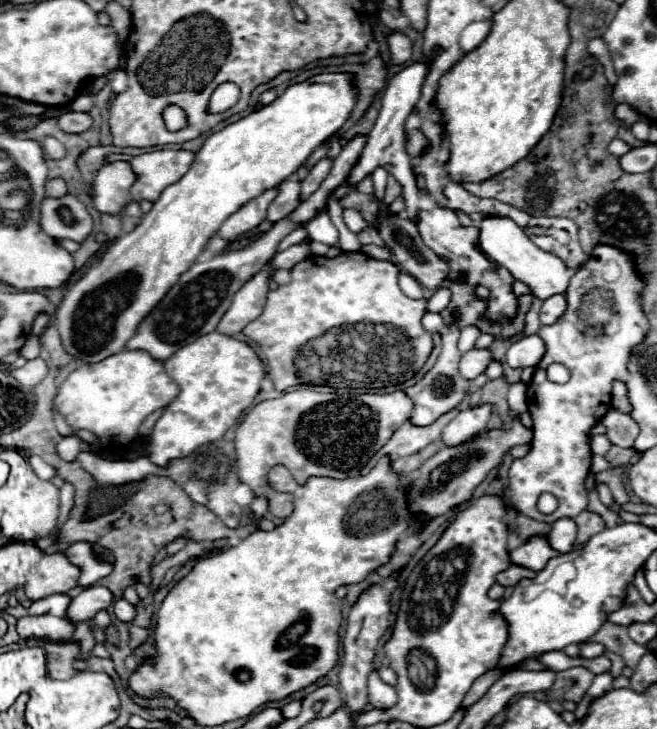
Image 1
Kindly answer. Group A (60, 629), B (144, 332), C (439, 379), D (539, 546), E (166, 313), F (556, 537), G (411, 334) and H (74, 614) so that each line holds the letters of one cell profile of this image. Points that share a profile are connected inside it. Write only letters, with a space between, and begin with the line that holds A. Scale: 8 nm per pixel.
A
B E
C
D
F
G
H

